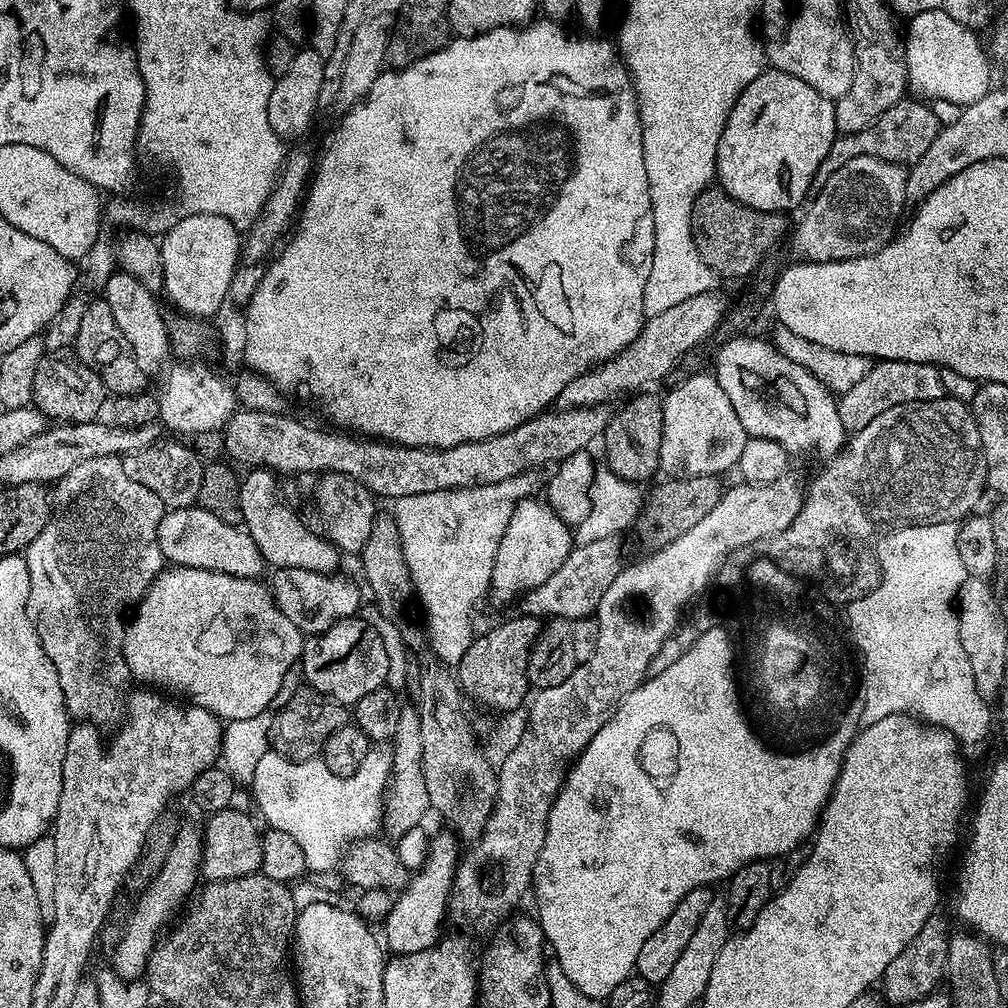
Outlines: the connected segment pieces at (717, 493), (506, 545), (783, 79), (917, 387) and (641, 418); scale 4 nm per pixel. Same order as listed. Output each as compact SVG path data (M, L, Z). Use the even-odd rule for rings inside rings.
M681 476L665 481L665 484L658 485L649 496L647 493L634 524L634 529L636 528L641 542L648 550L664 548L686 534L690 526L698 526L698 522L702 522L702 518L706 518L706 514L710 514L710 510L718 506L726 491L725 485L720 485L720 476Z
M540 498L523 500L514 510L510 518L510 526L506 526L506 532L502 534L498 552L494 558L492 570L491 595L496 595L500 600L512 600L520 598L541 586L562 564L574 547L574 532L569 525L565 524L562 518L556 516L551 506Z
M765 70L761 72L758 78L754 78L752 82L742 89L740 97L736 99L734 106L730 110L730 114L726 118L726 126L722 130L722 136L716 147L716 180L719 187L723 188L726 194L730 194L735 200L742 202L746 206L754 206L754 210L791 213L791 208L798 207L797 209L799 209L805 203L808 191L810 190L810 182L814 178L814 174L818 170L822 158L826 158L826 154L830 150L832 143L836 140L837 135L836 106L833 101L826 99L822 94L818 94L818 90L814 90L814 86L806 86L806 82L802 82L802 78L794 78L794 74Z
M881 360L873 363L872 369L850 390L839 393L836 405L838 418L842 418L845 433L851 434L870 426L878 414L890 410L890 406L902 406L906 402L930 402L945 399L944 380L937 365L905 360Z
M636 394L619 409L613 411L602 437L606 467L618 478L643 485L652 475L660 472L660 447L662 446L662 414L664 406L656 394Z

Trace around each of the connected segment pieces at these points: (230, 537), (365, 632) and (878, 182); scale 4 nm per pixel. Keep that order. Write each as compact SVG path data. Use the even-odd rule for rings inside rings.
M199 506L165 511L158 526L158 546L165 561L178 568L214 570L243 580L256 580L266 571L262 554L248 537L247 531L235 524L222 522L222 518L214 518L210 510Z
M359 615L340 620L325 632L309 635L298 664L307 687L343 706L353 706L358 698L366 698L370 690L383 688L387 682L388 660L382 638L374 626Z
M859 156L850 158L846 166L834 170L830 178L826 178L826 186L818 195L811 197L810 203L803 209L804 217L795 221L790 232L792 252L797 261L803 262L838 262L839 260L853 260L874 254L882 250L893 236L897 235L896 219L900 211L906 208L906 180L908 173L905 165L886 162L882 158L873 156Z

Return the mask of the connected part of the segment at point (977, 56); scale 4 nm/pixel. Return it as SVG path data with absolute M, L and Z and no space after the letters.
M943 8L923 11L909 19L905 31L904 53L906 54L909 91L922 100L946 100L961 107L980 100L993 87L992 62L973 29L950 18Z

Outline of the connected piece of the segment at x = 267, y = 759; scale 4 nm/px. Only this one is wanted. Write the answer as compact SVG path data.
M384 742L373 743L366 758L362 758L362 766L349 776L334 774L323 758L292 761L269 750L262 754L258 767L254 769L250 788L264 815L265 825L286 830L286 834L302 846L308 872L314 874L330 871L339 862L340 855L342 860L346 846L375 837L381 831L385 793L391 777L392 749Z

